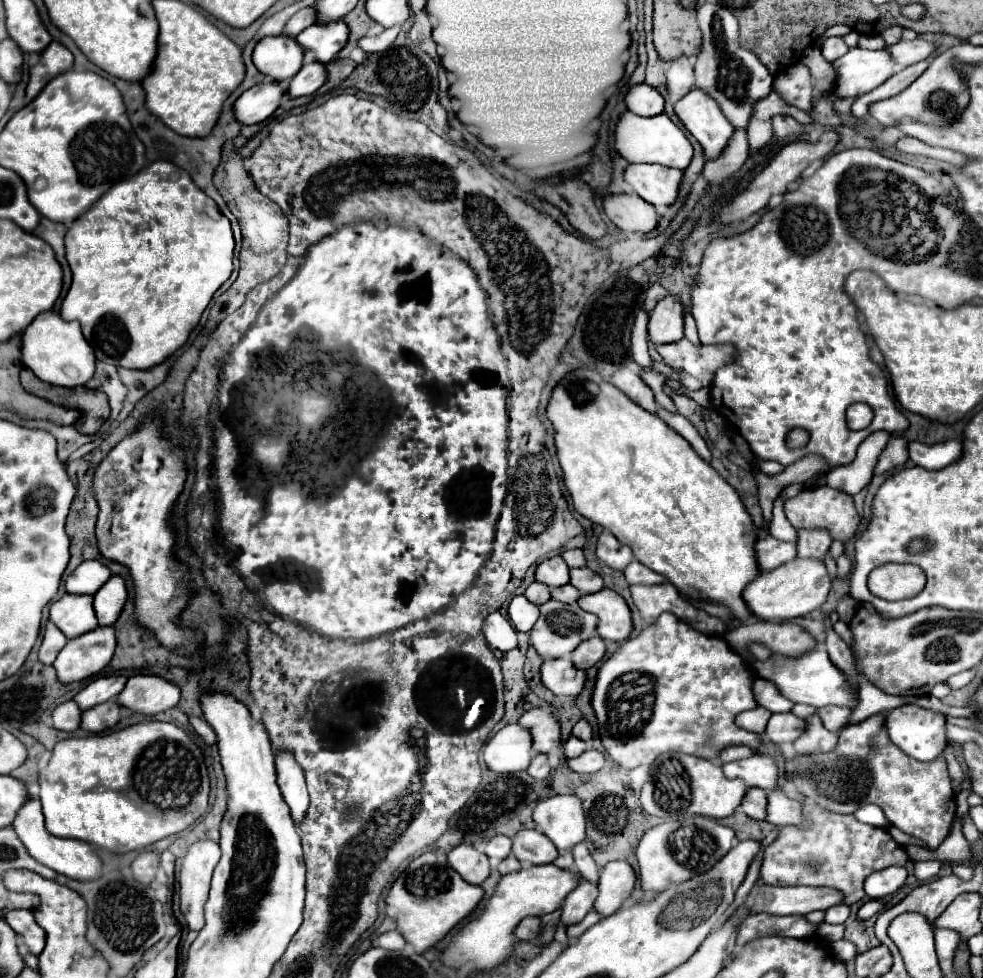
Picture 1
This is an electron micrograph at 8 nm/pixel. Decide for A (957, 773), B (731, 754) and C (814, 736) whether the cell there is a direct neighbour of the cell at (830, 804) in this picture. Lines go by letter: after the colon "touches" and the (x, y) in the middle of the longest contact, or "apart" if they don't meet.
A: touches (947, 767)
B: apart
C: touches (820, 751)

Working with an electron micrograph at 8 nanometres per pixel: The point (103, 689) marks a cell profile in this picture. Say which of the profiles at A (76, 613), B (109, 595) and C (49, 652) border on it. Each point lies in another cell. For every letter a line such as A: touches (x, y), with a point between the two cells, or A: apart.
A: apart
B: apart
C: apart

